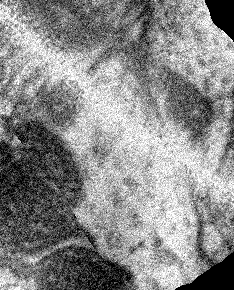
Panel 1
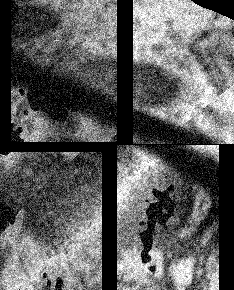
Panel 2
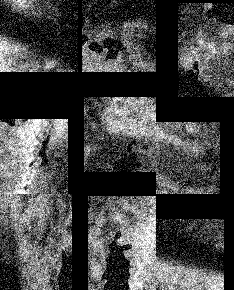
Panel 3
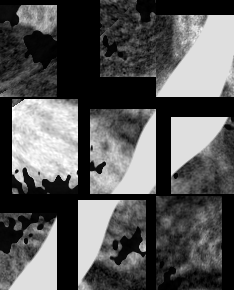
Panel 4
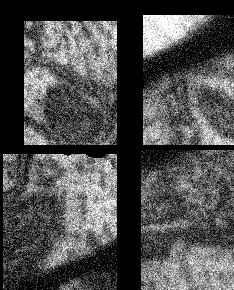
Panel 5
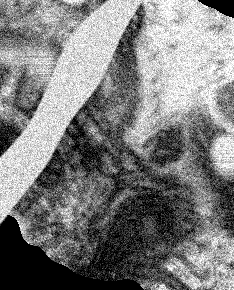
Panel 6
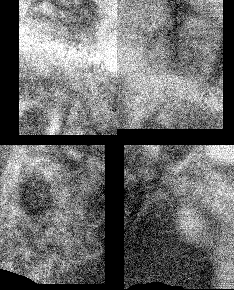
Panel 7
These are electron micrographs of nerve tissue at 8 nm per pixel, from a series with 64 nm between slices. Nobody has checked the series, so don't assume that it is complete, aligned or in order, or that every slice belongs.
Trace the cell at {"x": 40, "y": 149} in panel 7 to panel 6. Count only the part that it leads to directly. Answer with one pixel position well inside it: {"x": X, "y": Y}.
{"x": 27, "y": 96}

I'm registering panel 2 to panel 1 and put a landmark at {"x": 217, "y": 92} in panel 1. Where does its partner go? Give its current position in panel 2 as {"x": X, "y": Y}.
{"x": 181, "y": 55}

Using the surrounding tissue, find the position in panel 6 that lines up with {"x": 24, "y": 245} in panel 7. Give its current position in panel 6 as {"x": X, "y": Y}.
{"x": 26, "y": 216}

